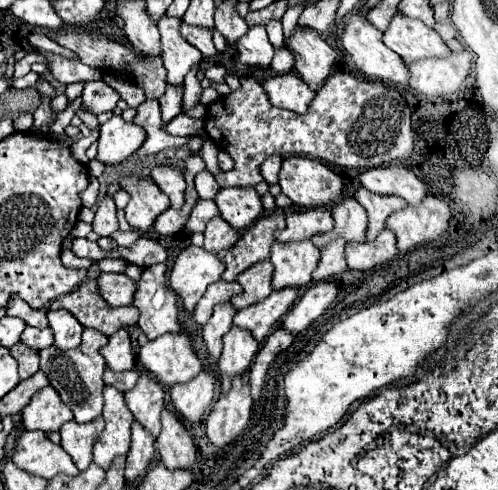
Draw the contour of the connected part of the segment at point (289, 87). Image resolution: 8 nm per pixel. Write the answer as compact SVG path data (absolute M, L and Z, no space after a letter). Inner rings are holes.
M296 72L268 78L262 86L276 108L292 110L296 114L304 114L314 98L314 92L308 88L304 80L300 80Z

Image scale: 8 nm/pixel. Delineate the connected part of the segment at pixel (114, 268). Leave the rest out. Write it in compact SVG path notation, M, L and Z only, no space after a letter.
M105 258L98 261L102 272L123 273L128 263L123 259Z

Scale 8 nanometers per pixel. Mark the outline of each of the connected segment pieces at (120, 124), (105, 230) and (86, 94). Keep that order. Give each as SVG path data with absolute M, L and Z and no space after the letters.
M112 116L106 124L100 126L96 160L116 166L134 154L144 144L144 140L144 128L136 126L134 122L124 122L120 116Z
M106 196L98 210L96 210L96 216L94 216L94 222L92 222L92 230L98 234L98 236L110 236L118 230L118 218L116 218L116 206L114 206L114 200L110 196Z
M86 82L82 92L82 108L96 116L102 112L112 112L118 102L118 94L110 86L106 86L106 92L110 92L104 96L106 102L102 102L102 86L104 86L102 82Z

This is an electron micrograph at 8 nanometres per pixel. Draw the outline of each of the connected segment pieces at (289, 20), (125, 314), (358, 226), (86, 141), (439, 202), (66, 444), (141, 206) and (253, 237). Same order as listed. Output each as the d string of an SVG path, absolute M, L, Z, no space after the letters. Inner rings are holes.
M292 6L292 8L286 10L286 14L284 14L284 18L282 18L282 26L284 26L284 44L286 44L286 48L290 50L292 56L296 56L296 54L294 54L292 48L288 46L288 36L290 36L292 30L296 28L296 22L298 22L298 16L300 16L302 10L304 10L304 6Z
M94 278L84 280L84 284L80 284L78 290L52 300L50 310L68 310L78 318L78 322L84 328L100 330L106 336L112 336L112 332L118 332L120 328L126 330L134 328L140 316L134 306L126 308L108 306L108 302L100 296Z
M346 196L340 204L332 206L334 228L326 234L318 234L312 238L312 244L322 250L324 244L330 244L336 238L344 238L348 242L364 242L366 240L366 210L350 196Z
M90 132L90 136L88 136L88 138L80 138L80 140L76 140L76 142L70 146L70 150L72 150L72 154L74 154L74 158L76 158L78 162L88 164L86 150L88 150L88 146L90 146L96 138L98 138L98 134L96 134L96 132Z
M426 196L420 206L408 206L394 212L386 220L386 228L392 230L398 238L400 254L408 254L448 230L450 208L442 198Z
M102 418L88 424L78 424L76 420L72 420L64 424L64 428L60 430L60 436L62 436L60 446L70 454L70 458L74 460L80 472L84 472L88 464L92 464L92 448L94 448L94 442L100 438L102 430L104 430Z
M150 176L122 178L120 184L128 186L130 192L130 202L124 208L128 224L138 232L148 232L154 226L156 218L170 208L168 196L160 192Z
M282 210L262 216L242 234L242 238L234 244L234 248L220 252L218 256L226 264L226 272L222 274L222 280L234 282L240 272L250 268L250 264L256 264L266 258L270 260L270 246L274 242L274 232L282 230L284 224L286 218Z

